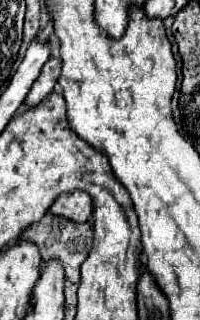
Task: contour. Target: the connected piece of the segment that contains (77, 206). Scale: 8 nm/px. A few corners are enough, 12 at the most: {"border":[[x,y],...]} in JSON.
{"border":[[82,190],[54,200],[50,212],[74,222],[92,214],[92,198]]}

